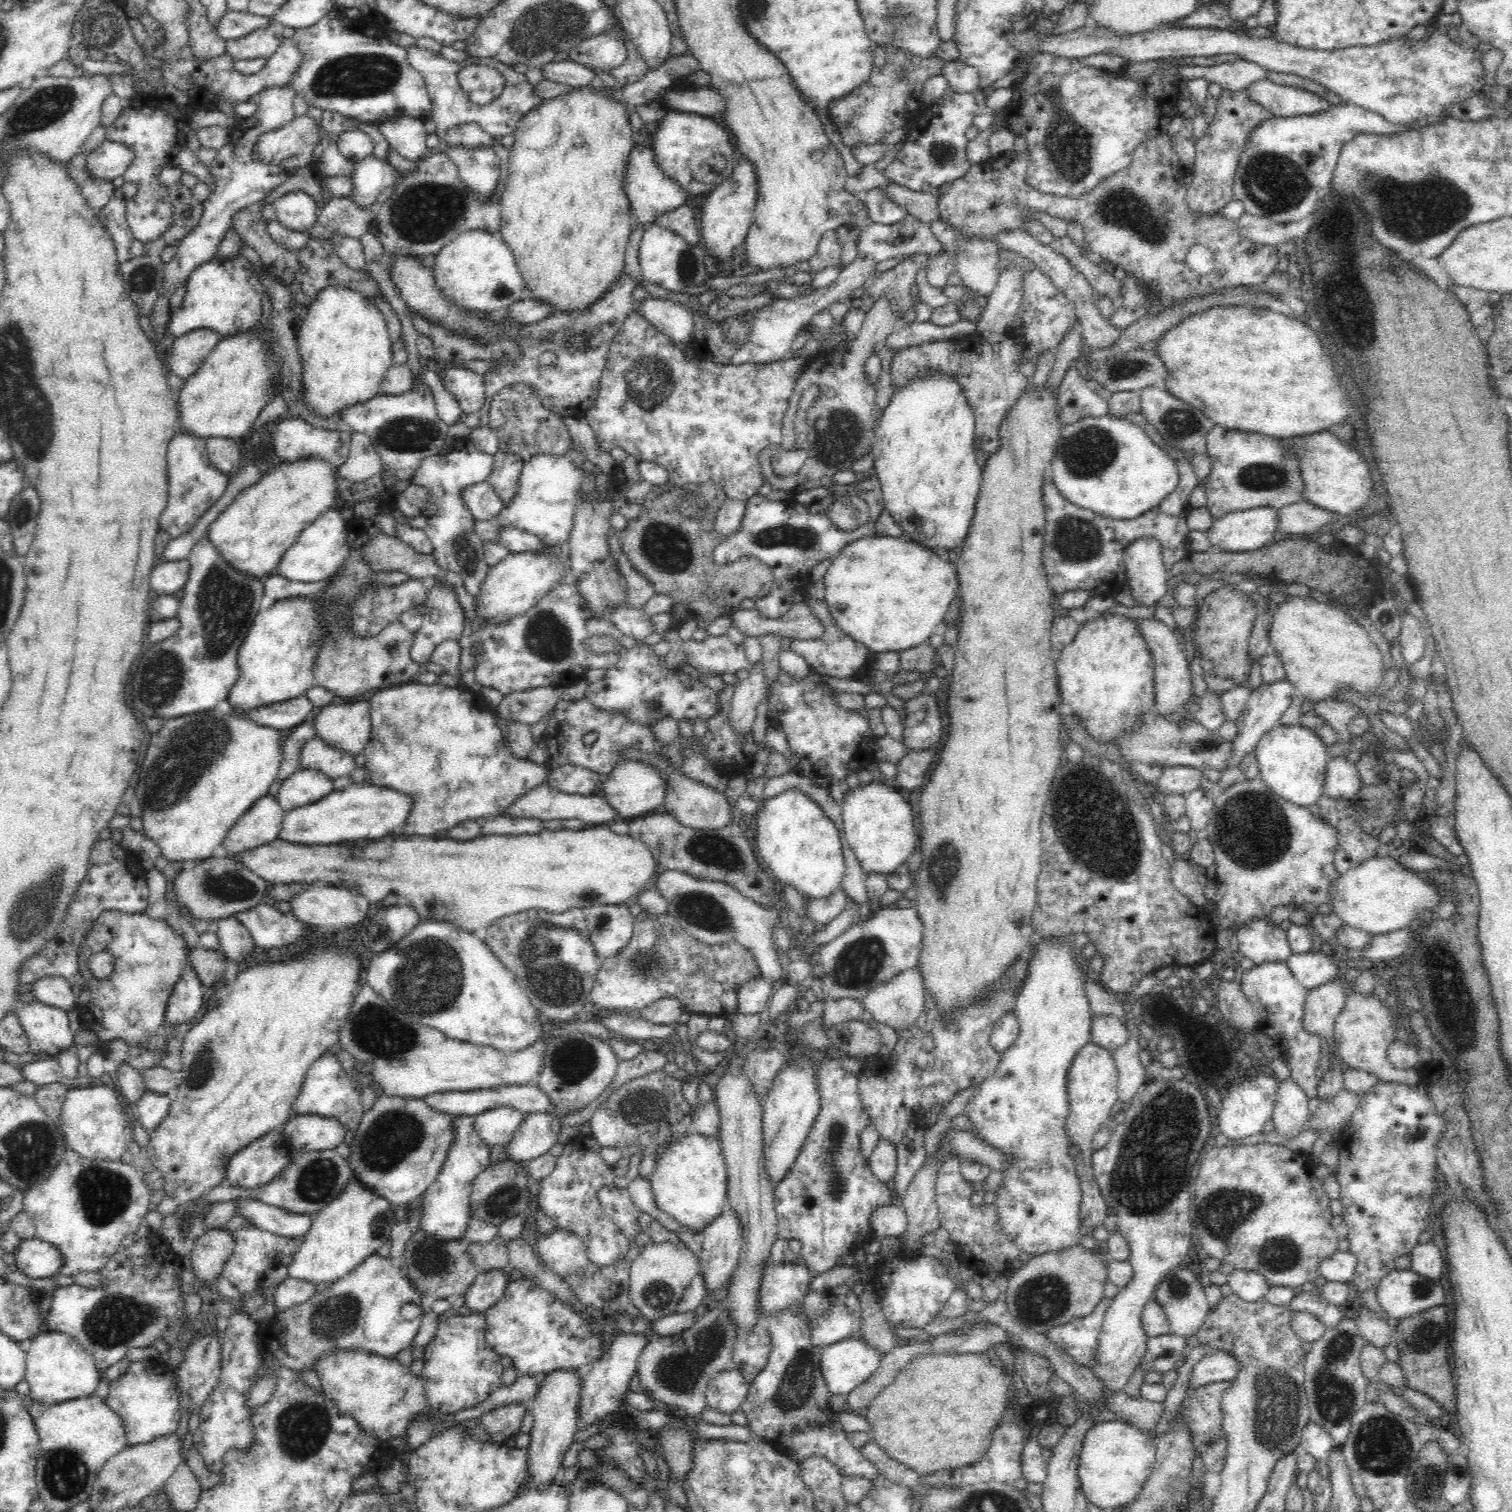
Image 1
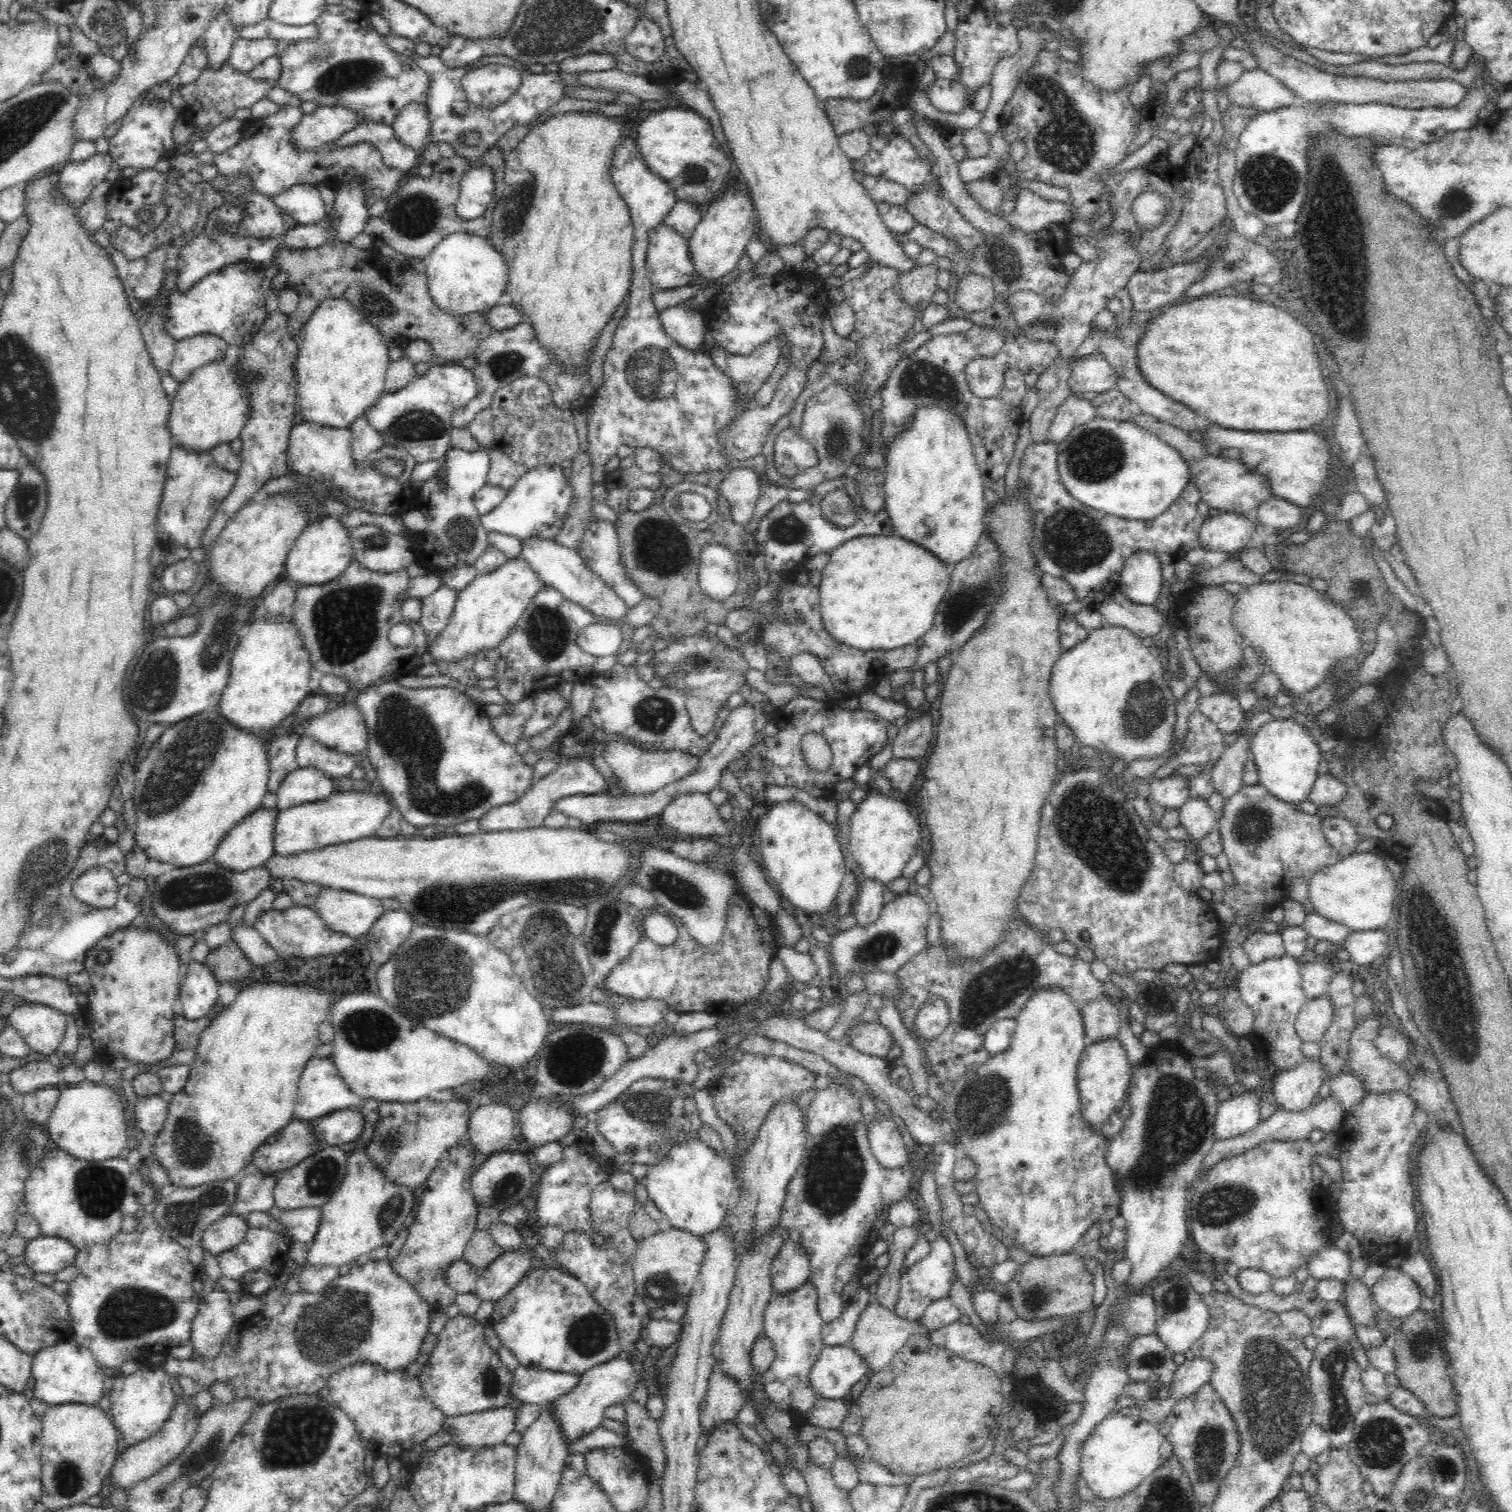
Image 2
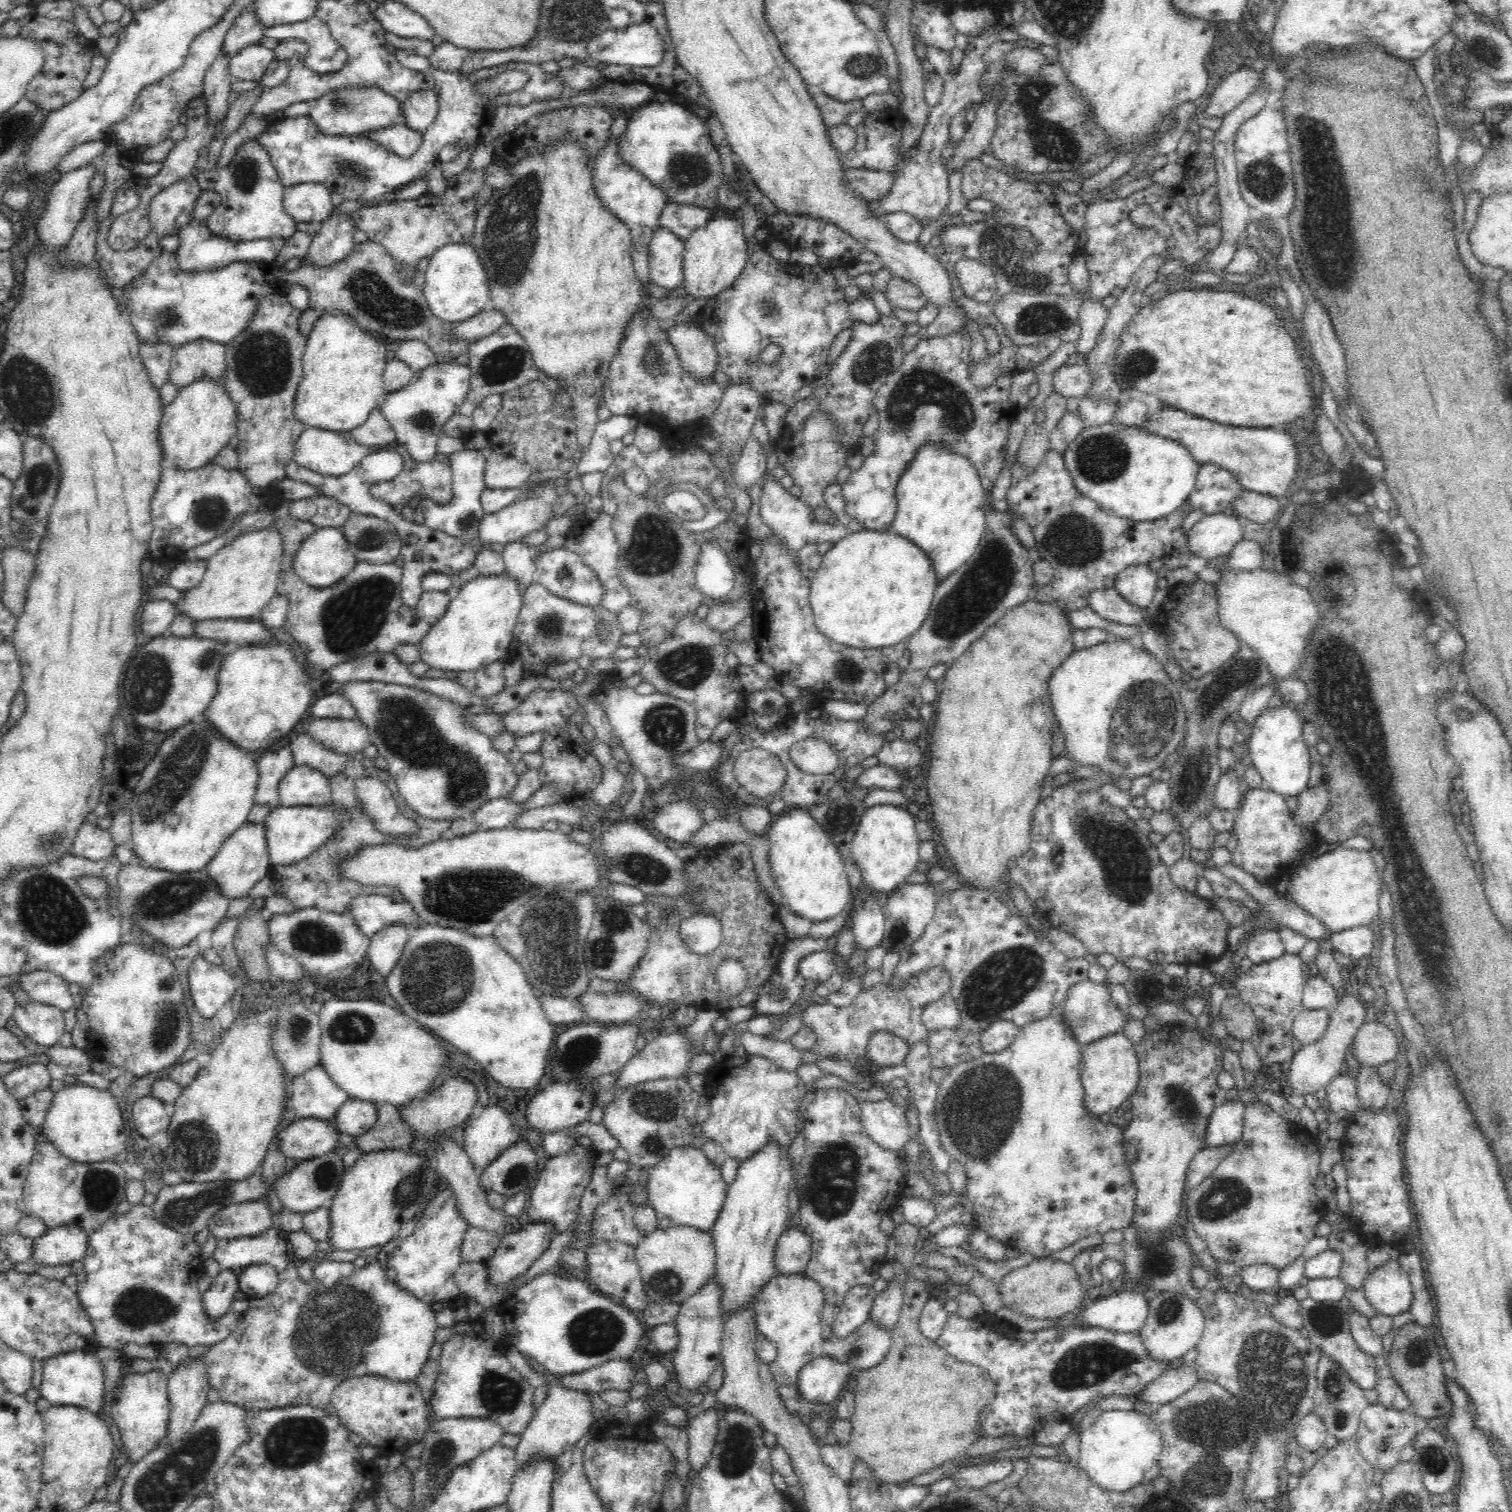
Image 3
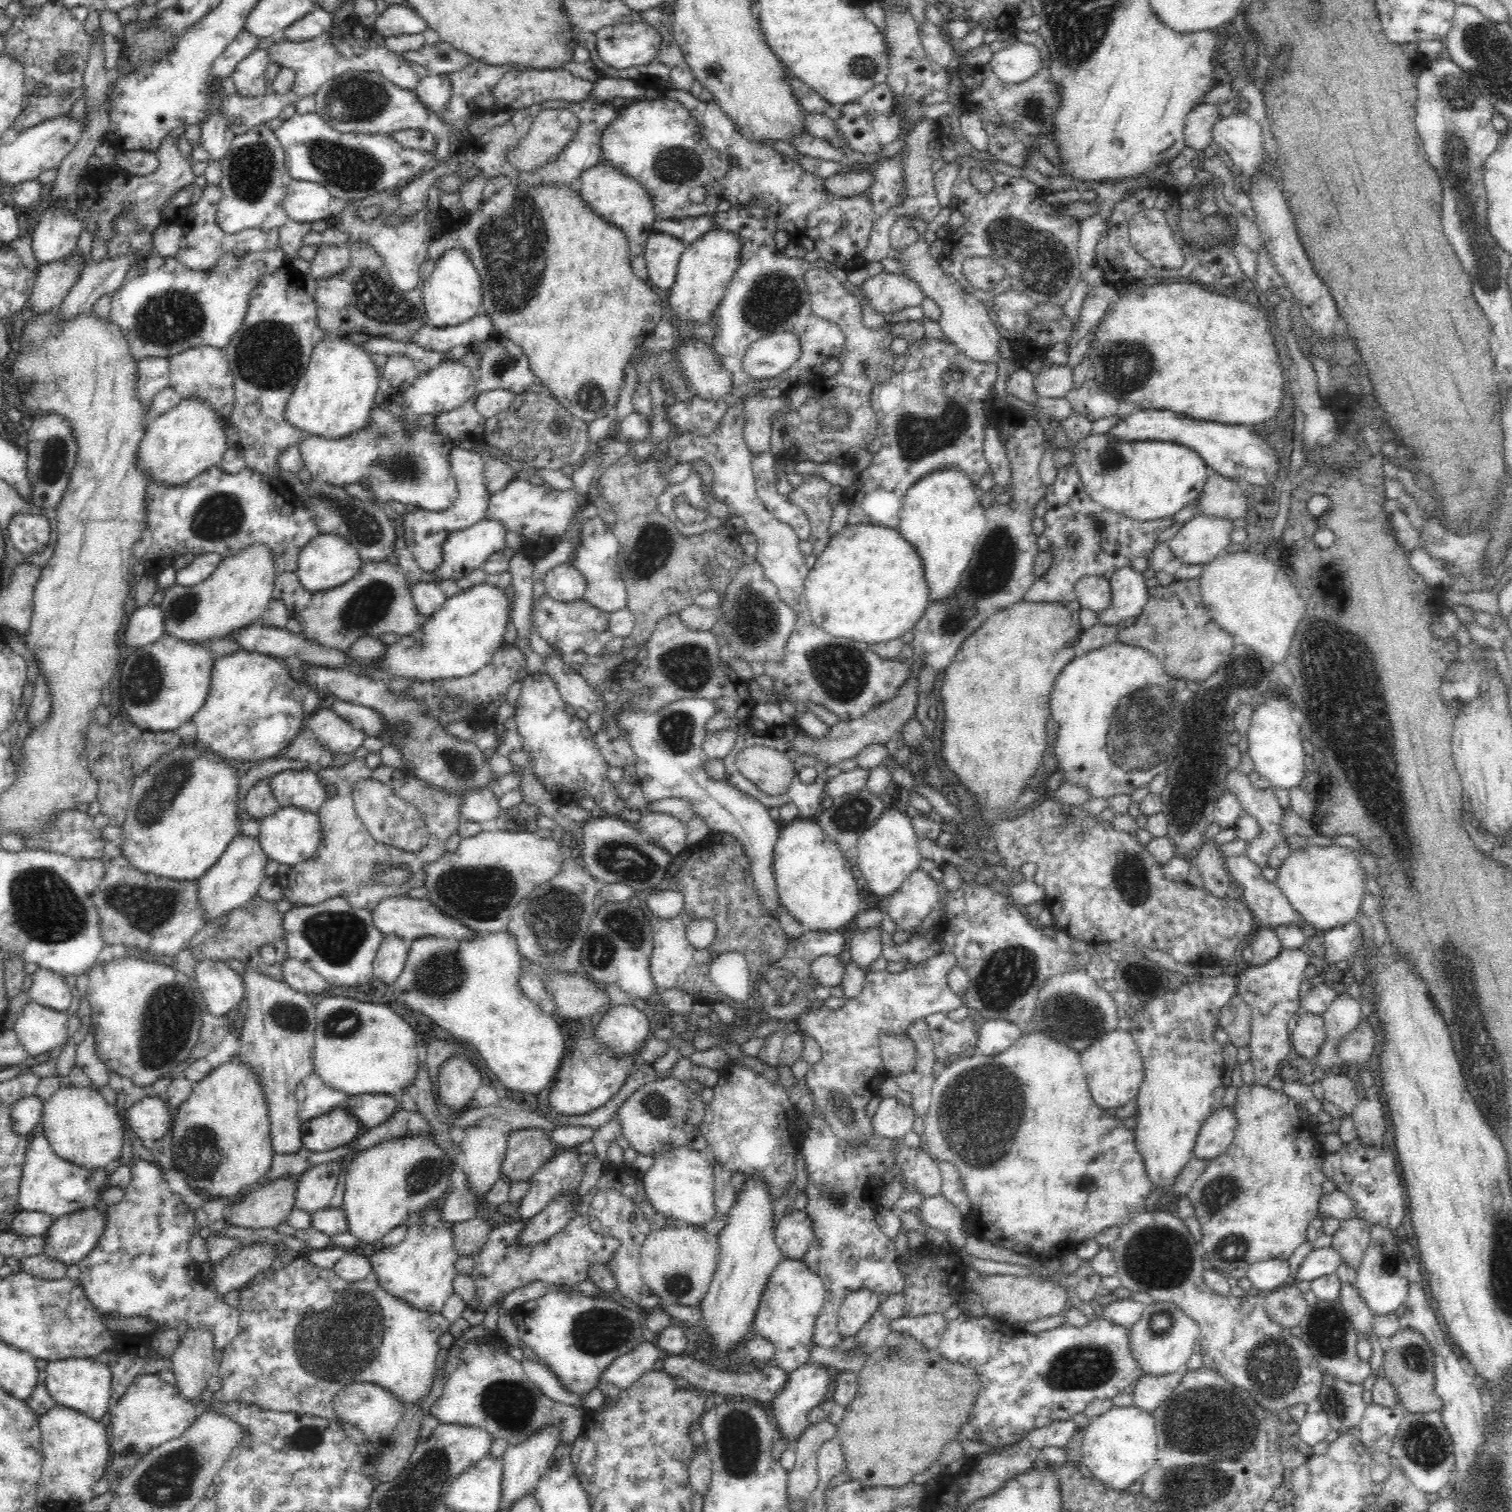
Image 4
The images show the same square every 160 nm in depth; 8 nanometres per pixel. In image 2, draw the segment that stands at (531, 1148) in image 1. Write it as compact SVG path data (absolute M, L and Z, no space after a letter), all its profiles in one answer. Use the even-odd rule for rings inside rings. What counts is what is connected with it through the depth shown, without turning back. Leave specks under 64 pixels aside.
M532 1099L519 1112L519 1123L524 1141L534 1149L556 1142L570 1132L573 1118L552 1099Z

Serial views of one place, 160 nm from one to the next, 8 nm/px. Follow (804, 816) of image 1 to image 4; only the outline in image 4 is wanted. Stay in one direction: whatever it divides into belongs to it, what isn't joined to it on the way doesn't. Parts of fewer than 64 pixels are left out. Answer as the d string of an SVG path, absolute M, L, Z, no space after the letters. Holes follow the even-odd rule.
M795 818L781 825L772 850L772 871L781 903L809 930L838 931L862 910L852 868L838 845L812 819Z

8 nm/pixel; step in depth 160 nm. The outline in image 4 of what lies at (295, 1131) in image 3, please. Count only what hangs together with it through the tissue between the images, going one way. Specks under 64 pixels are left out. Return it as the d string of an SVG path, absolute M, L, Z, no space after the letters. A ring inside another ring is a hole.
M346 1107L332 1109L307 1122L301 1122L302 1147L310 1152L324 1152L337 1146L349 1145L358 1137L358 1119Z

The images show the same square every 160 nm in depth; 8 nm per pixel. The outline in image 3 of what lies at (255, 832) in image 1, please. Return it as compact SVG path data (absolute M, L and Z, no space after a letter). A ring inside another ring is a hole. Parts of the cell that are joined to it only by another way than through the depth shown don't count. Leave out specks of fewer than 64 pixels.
M246 821L222 842L220 850L205 869L211 880L221 888L222 894L225 894L227 898L234 899L246 896L256 882L262 880L264 876L270 875L271 867L264 823Z

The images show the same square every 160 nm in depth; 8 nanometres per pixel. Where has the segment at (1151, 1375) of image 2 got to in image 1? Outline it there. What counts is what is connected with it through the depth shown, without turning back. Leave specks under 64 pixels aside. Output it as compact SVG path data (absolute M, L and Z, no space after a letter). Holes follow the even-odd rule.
M1165 1334L1157 1337L1150 1337L1147 1342L1146 1354L1141 1358L1141 1364L1145 1368L1145 1372L1168 1372L1177 1369L1184 1361L1184 1352L1186 1351L1186 1336L1179 1334Z

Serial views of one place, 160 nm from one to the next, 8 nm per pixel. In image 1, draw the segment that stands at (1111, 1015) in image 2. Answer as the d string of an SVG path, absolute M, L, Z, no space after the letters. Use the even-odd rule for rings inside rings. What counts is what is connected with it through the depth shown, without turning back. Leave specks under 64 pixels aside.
M1094 1016L1091 1027L1092 1042L1109 1051L1120 1048L1129 1039L1130 1032L1126 1024L1114 1016Z

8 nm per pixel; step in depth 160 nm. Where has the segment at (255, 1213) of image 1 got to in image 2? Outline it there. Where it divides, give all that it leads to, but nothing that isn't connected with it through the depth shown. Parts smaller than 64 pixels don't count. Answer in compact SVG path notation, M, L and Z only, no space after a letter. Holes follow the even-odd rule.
M274 1204L268 1208L267 1214L284 1227L283 1233L290 1242L303 1242L307 1246L314 1240L321 1220L319 1207L282 1210Z

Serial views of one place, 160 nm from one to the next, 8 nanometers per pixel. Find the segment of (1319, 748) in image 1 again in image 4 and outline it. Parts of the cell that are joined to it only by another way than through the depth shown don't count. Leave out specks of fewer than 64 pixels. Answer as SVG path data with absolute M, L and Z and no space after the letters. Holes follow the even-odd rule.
M1269 696L1269 698L1253 710L1251 725L1247 736L1249 754L1254 763L1255 771L1270 781L1272 789L1291 789L1300 787L1302 779L1307 775L1304 765L1305 753L1300 738L1302 726L1292 710L1288 700Z

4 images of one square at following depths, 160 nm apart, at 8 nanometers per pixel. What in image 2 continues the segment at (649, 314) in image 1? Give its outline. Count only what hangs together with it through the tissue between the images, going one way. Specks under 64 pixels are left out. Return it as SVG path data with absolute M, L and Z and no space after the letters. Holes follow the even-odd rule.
M682 304L670 306L659 311L658 318L666 334L678 344L692 351L704 349L705 322L703 315L698 315L693 308L686 308Z

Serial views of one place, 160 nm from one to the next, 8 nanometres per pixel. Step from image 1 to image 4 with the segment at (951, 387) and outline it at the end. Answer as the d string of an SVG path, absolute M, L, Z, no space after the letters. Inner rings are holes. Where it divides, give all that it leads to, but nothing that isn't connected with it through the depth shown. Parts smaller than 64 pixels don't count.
M958 467L934 470L906 492L897 532L914 545L922 558L930 601L952 599L960 576L986 527L985 508L970 477Z

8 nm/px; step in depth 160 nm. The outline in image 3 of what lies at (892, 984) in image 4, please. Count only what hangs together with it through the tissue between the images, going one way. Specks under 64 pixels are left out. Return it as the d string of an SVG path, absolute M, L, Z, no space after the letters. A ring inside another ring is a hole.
M943 968L926 970L908 980L904 988L885 988L882 983L872 990L860 991L853 1004L846 1008L835 1008L832 1004L812 1004L802 1013L803 1025L815 1030L817 1043L812 1050L823 1058L847 1058L856 1064L856 1058L866 1056L866 1044L870 1034L878 1030L889 1031L904 1039L909 1045L916 1042L928 1042L929 1032L920 1022L922 1010L945 994L949 994L951 981Z

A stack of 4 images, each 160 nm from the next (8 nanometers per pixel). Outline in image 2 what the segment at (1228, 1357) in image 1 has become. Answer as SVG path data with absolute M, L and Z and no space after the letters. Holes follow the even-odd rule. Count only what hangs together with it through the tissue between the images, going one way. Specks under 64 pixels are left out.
M1195 1356L1192 1360L1186 1359L1183 1364L1177 1366L1173 1374L1170 1396L1179 1400L1198 1392L1203 1384L1211 1382L1214 1371L1215 1364L1207 1358Z

